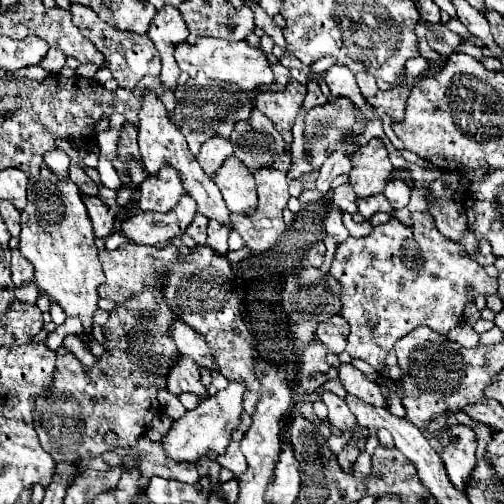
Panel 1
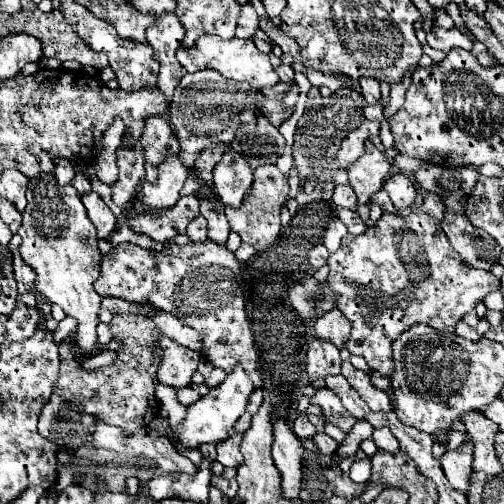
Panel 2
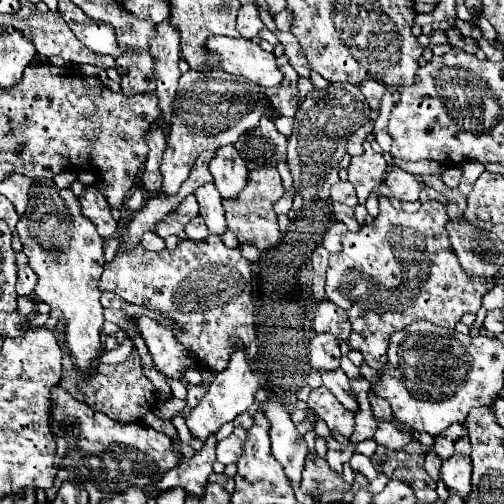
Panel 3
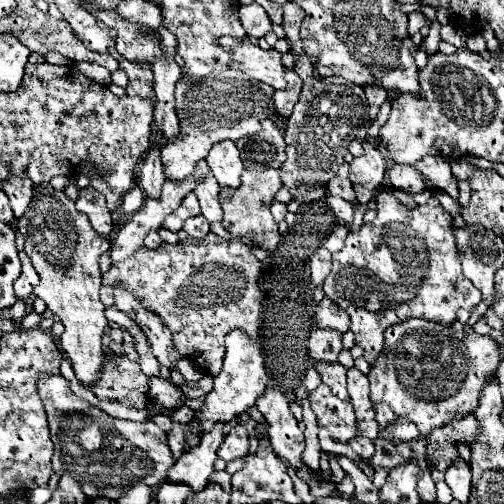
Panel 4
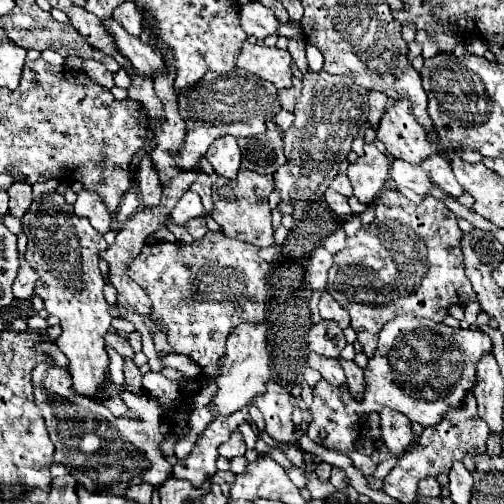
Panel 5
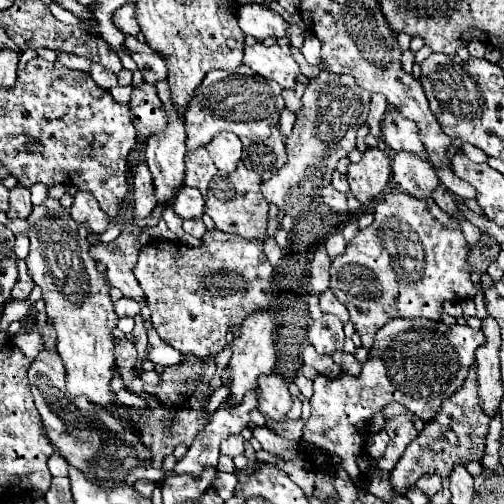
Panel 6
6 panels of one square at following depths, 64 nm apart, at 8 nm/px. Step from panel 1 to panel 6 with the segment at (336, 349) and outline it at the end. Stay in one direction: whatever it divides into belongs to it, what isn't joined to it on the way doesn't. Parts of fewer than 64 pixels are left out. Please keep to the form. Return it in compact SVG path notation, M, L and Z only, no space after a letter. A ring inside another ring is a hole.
M324 290L324 292L320 294L320 310L322 310L324 314L334 314L334 316L338 316L342 324L346 324L348 318L350 318L350 316L348 316L348 310L344 308L344 304L340 304L338 298L336 298L330 290Z

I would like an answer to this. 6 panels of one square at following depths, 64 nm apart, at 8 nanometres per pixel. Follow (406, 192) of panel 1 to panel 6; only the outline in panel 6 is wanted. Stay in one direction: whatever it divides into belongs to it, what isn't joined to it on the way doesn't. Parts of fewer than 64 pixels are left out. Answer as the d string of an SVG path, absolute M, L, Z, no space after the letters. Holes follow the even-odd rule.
M408 152L394 154L392 176L408 194L420 200L430 198L430 194L440 186L440 180L436 178L432 164Z

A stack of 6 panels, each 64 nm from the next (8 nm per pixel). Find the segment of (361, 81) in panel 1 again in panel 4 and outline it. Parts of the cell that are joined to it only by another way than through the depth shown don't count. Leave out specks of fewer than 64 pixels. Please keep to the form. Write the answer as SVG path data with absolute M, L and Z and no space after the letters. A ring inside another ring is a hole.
M364 86L364 92L366 92L368 104L370 104L370 118L376 120L380 104L388 98L388 92L384 92L384 88L380 88L380 86Z

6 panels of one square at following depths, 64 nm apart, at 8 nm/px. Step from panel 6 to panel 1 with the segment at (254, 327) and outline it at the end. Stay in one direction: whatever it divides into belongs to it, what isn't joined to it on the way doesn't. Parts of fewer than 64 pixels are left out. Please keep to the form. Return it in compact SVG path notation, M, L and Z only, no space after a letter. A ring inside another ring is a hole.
M230 382L226 390L218 392L216 396L210 396L208 400L202 400L196 410L190 410L180 420L176 420L168 430L168 434L162 438L162 448L166 456L174 462L190 462L190 464L196 464L200 458L222 456L226 452L226 446L230 444L230 434L234 426L240 422L244 392L246 386L242 382Z

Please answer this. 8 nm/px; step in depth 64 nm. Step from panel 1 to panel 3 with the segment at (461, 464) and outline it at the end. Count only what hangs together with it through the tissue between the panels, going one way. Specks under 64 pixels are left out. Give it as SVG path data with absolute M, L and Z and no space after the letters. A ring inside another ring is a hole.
M454 454L448 460L444 460L440 468L440 476L444 484L462 498L468 498L470 474L472 474L472 464L468 454Z

